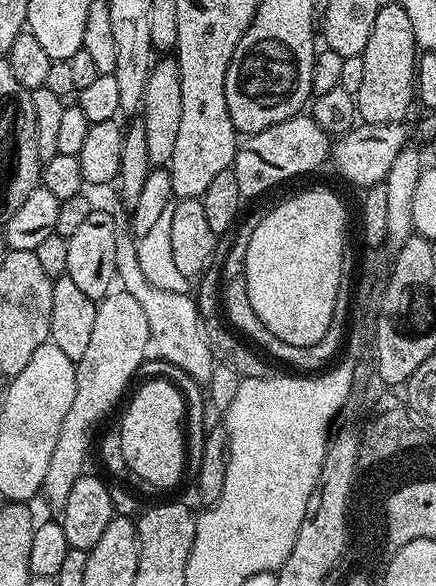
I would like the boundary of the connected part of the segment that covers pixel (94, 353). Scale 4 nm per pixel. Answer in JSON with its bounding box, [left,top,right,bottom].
[41,288,149,510]

